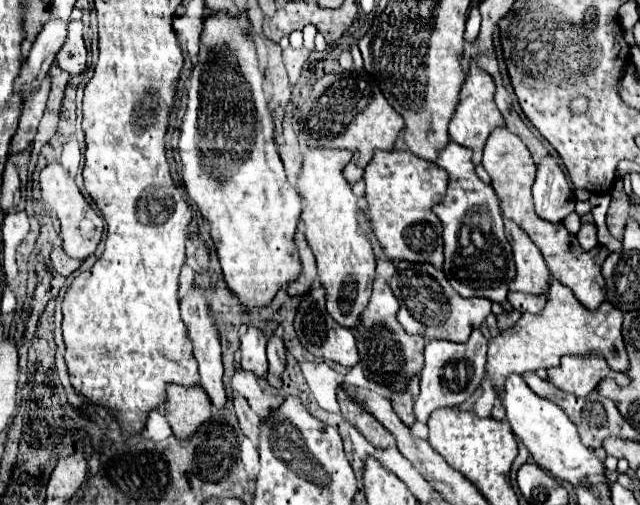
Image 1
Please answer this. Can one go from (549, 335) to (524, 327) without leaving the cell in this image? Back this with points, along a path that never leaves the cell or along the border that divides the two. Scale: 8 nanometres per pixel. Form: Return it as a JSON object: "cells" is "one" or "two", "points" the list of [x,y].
{"cells":"one","points":[[537,332]]}

